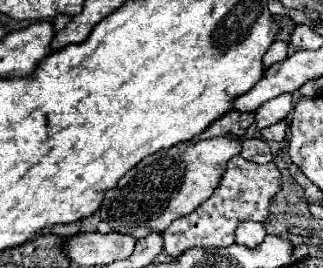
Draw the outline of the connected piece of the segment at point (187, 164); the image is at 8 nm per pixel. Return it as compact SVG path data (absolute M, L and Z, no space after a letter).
M210 138L198 144L176 144L144 158L136 168L126 172L118 186L108 190L100 206L100 218L110 224L114 232L146 238L150 232L164 232L172 220L190 214L204 200L208 200L220 182L224 162L240 154L242 144L232 138Z

